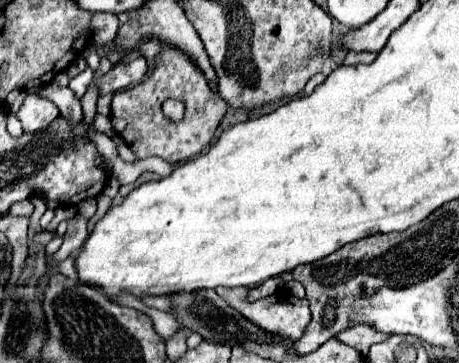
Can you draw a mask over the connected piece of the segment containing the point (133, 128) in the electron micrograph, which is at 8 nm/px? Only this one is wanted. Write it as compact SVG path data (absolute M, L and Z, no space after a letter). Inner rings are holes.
M161 46L163 50L153 74L141 84L113 94L111 118L115 124L115 132L129 144L137 158L143 160L149 156L159 156L171 164L177 164L193 160L211 146L215 130L225 116L227 104L219 98L217 92L211 92L205 76L199 74L199 68L195 68L195 64L191 64L185 54L171 46ZM167 98L185 102L185 116L181 124L171 124L163 116L161 102Z

